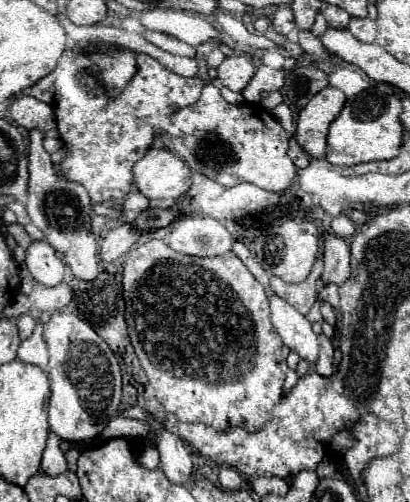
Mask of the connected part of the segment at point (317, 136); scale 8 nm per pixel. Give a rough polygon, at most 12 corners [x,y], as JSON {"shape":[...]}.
{"shape":[[326,87],[302,107],[296,141],[324,157],[330,123],[346,103]]}

